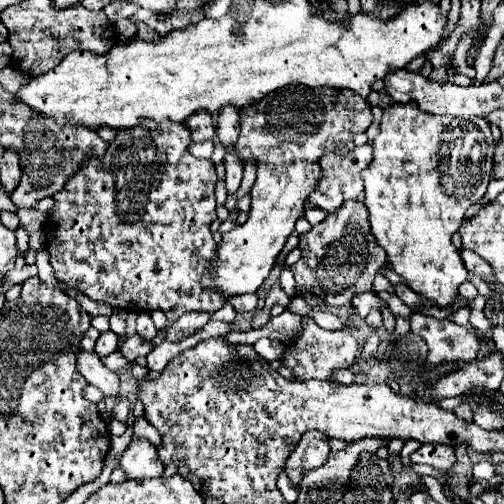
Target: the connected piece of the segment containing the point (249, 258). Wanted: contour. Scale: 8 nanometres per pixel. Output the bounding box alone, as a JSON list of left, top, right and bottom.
[206,88,372,296]

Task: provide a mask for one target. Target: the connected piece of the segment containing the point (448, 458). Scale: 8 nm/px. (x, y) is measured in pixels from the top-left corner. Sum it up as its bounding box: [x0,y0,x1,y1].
[410,444,456,470]

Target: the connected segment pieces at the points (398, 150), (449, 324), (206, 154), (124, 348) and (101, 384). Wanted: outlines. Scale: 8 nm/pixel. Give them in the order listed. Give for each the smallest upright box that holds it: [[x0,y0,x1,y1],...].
[[362,102,492,306],[410,313,480,368],[190,142,214,158],[120,334,154,362],[78,352,120,400]]

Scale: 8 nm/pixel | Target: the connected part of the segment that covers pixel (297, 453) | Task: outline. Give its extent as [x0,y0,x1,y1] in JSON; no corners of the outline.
[286,430,329,484]

